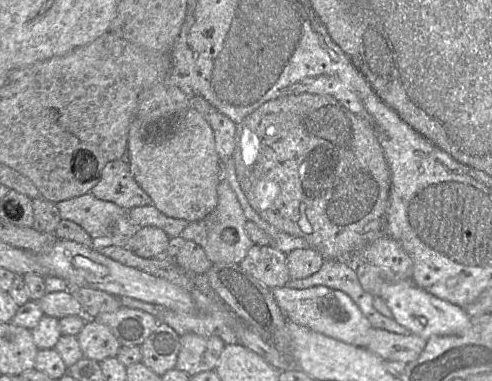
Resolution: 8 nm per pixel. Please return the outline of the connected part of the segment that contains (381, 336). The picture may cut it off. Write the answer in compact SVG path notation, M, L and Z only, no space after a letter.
M372 327L369 331L369 343L366 349L384 361L408 364L421 355L426 343L427 340L415 334L399 335Z

